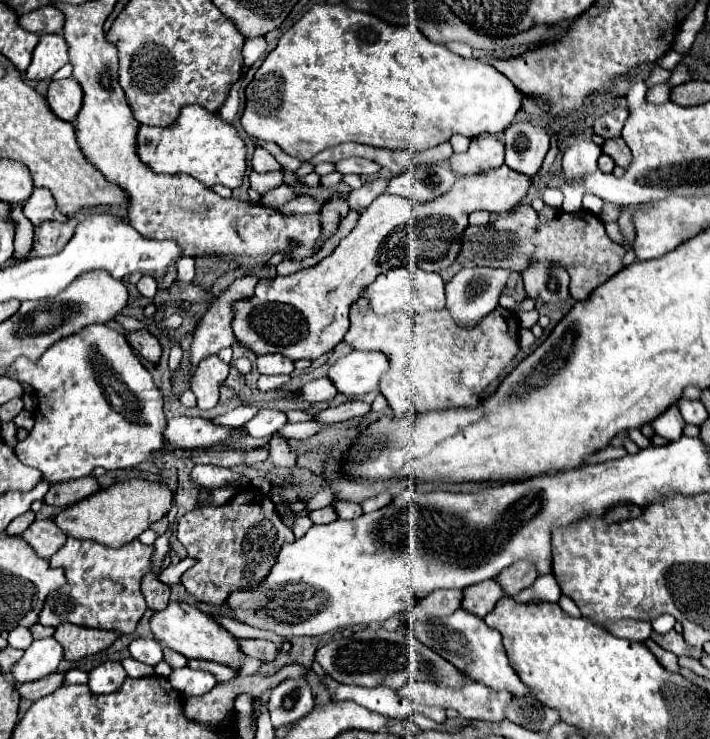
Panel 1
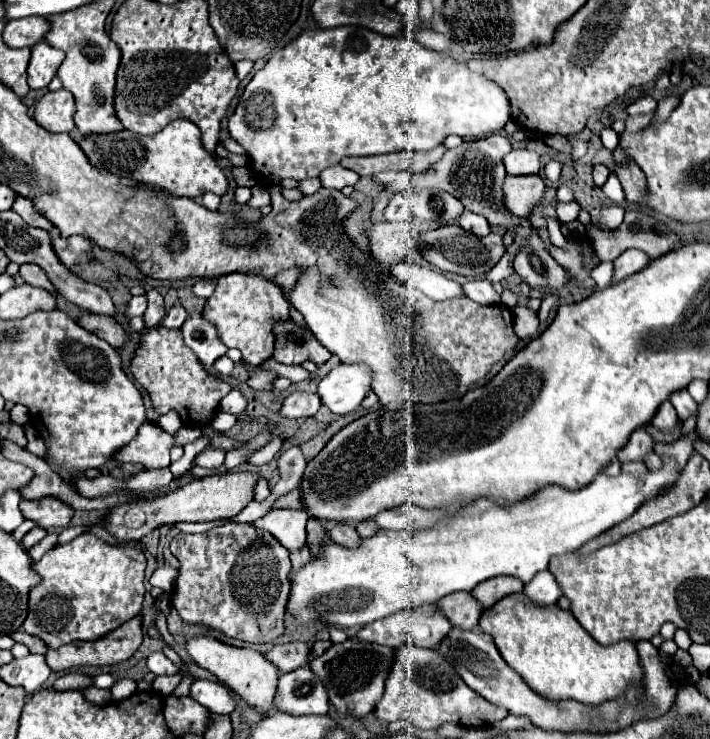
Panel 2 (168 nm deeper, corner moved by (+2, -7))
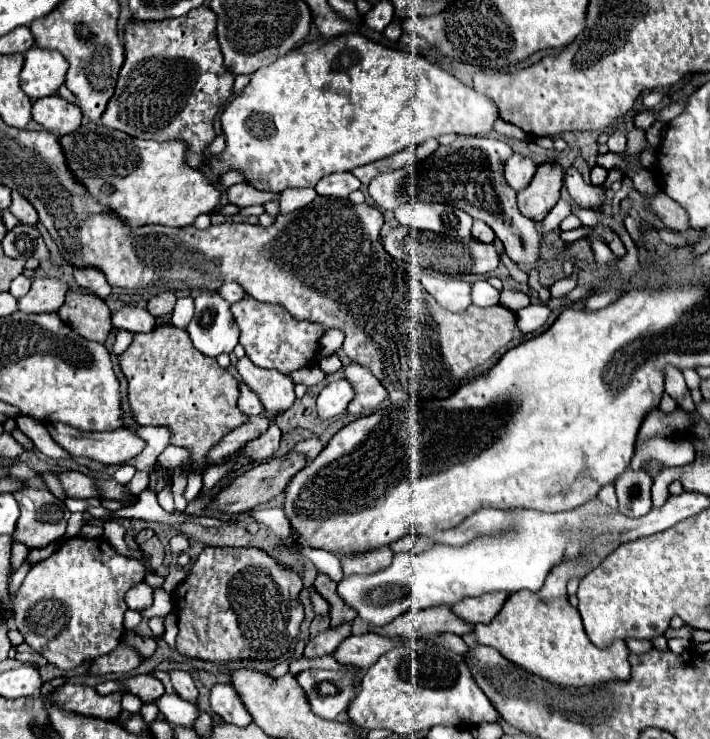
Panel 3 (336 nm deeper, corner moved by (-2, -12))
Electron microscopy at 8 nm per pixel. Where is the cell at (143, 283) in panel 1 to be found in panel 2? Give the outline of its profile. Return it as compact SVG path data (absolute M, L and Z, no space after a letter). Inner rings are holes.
M142 295L142 297L132 297L130 303L126 305L126 313L124 313L124 315L130 319L130 317L144 315L144 311L146 311L146 295Z

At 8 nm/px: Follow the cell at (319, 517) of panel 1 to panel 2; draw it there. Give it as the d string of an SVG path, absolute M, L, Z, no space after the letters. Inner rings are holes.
M338 523L338 525L332 527L330 539L332 539L334 543L338 543L338 545L342 545L342 547L350 547L350 549L360 547L360 543L362 543L362 537L358 535L356 527L352 527L352 525L342 525L342 523Z

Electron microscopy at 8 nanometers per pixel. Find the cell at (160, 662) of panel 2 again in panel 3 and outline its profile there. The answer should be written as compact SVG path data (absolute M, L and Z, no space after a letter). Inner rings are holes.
M170 670L170 680L172 680L172 686L174 690L188 702L194 702L196 704L196 698L198 698L198 690L194 686L194 680L190 676L190 672L186 670Z

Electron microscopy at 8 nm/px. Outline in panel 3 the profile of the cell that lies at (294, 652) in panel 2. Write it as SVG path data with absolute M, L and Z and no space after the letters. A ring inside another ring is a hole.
M344 624L344 626L340 626L338 630L330 628L330 630L318 634L316 638L310 638L310 640L308 640L304 656L306 656L306 658L320 658L320 656L332 654L346 636L350 636L350 624Z

